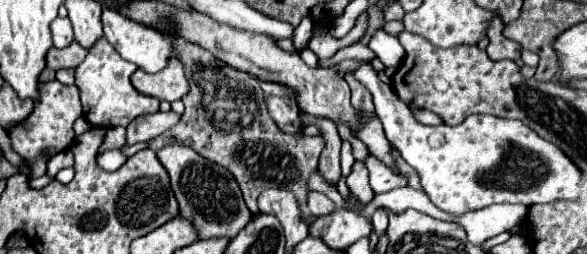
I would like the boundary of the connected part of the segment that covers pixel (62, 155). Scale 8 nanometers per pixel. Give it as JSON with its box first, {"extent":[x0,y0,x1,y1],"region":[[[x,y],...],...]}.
{"extent":[47,150,74,176],"region":[[[65,150],[53,156],[47,164],[48,176],[55,176],[59,170],[67,167],[73,167],[74,156],[70,150]]]}

